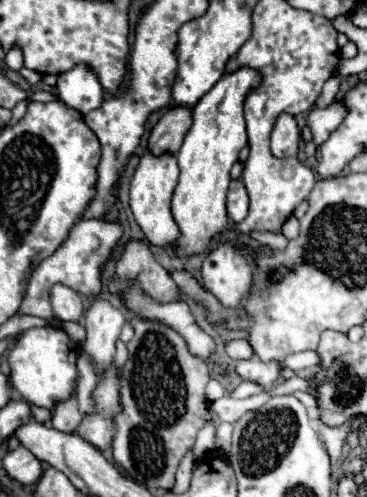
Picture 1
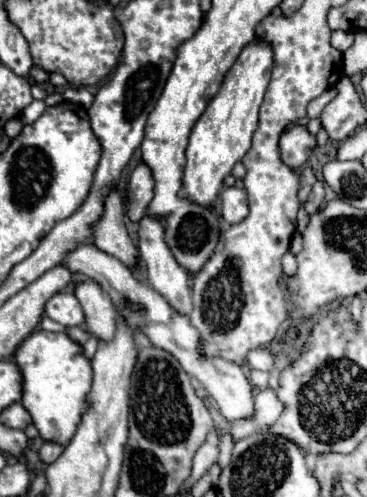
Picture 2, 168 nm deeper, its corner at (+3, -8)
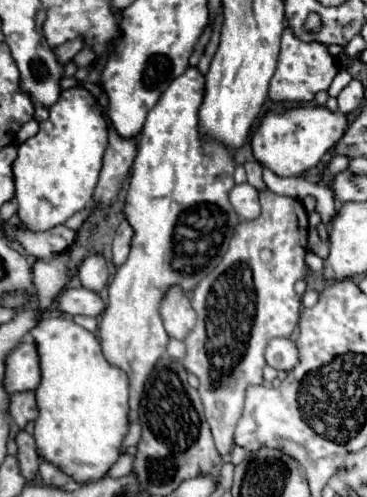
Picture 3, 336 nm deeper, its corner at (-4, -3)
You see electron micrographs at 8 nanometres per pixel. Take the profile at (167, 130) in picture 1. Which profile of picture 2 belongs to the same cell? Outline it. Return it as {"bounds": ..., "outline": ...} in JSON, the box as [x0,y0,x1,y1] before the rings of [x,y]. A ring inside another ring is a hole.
{"bounds":[128,158,154,222],"outline":[[[140,158],[128,184],[128,208],[130,208],[128,214],[132,222],[138,222],[144,216],[152,196],[154,196],[154,176],[150,166]]]}

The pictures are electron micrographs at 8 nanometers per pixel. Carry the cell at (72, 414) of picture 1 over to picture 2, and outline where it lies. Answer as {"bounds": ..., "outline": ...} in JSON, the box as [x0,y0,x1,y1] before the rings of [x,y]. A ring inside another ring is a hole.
{"bounds":[40,442,64,464],"outline":[[[44,442],[44,446],[40,448],[40,458],[46,462],[46,464],[52,464],[60,452],[64,450],[64,446],[60,446],[58,442]]]}

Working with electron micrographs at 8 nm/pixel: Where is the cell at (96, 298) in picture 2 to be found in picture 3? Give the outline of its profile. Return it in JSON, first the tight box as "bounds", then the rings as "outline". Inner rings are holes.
{"bounds":[79,253,109,291],"outline":[[[93,253],[93,255],[85,257],[85,261],[79,269],[79,279],[81,279],[81,285],[85,289],[101,291],[107,285],[107,279],[109,279],[105,257],[101,253]]]}

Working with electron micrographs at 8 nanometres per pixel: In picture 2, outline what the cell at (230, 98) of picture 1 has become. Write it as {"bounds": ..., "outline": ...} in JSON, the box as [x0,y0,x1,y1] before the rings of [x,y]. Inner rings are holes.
{"bounds":[180,42,272,208],"outline":[[[252,42],[240,52],[238,60],[228,70],[218,94],[208,102],[204,114],[192,128],[186,148],[186,168],[182,176],[180,198],[208,208],[214,206],[224,178],[252,146],[252,136],[258,128],[258,110],[270,82],[270,70],[272,48],[268,44]]]}

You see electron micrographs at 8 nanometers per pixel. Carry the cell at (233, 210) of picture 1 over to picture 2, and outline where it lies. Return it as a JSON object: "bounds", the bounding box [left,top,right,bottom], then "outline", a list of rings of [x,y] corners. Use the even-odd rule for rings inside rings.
{"bounds":[220,188,248,224],"outline":[[[224,188],[220,194],[220,208],[222,208],[222,218],[228,224],[238,224],[248,216],[248,200],[246,192],[242,188]]]}

